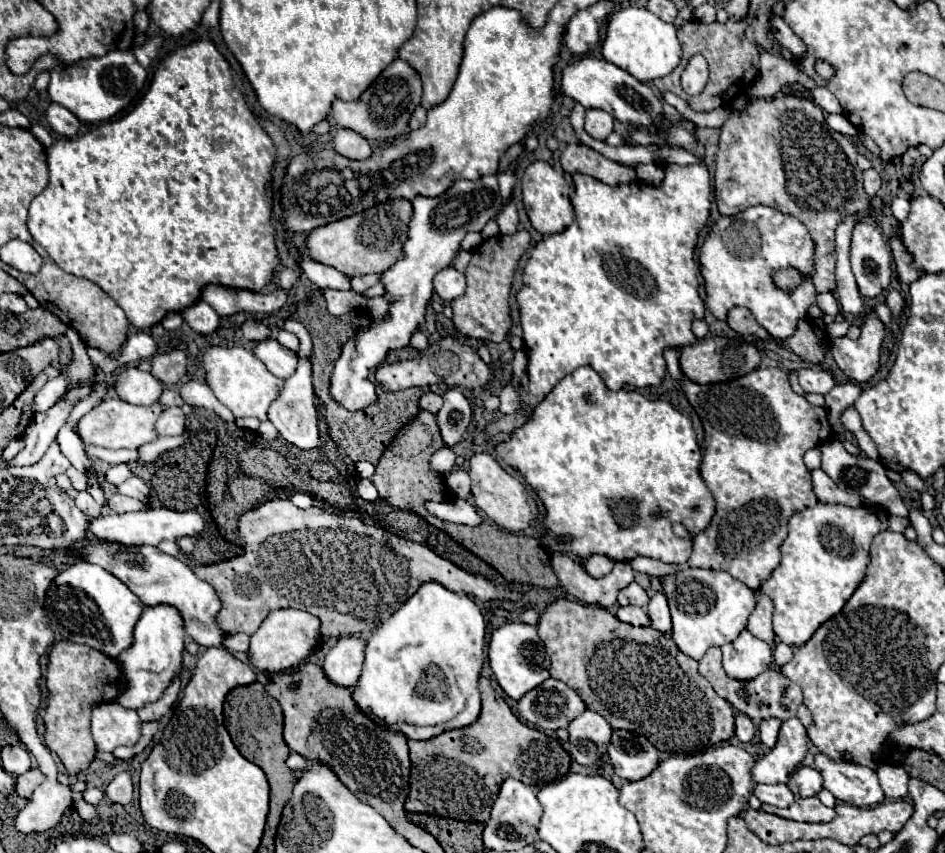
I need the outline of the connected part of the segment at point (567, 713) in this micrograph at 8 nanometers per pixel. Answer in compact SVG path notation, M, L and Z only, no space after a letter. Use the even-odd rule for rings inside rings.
M549 678L519 698L517 712L525 722L539 730L557 730L567 728L581 716L585 704L565 682Z

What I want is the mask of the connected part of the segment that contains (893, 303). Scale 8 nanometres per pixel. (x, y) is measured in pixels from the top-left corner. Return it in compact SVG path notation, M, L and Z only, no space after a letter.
M893 288L889 290L889 294L887 294L887 304L889 304L893 316L899 316L899 314L901 314L901 310L903 310L903 298L901 298L901 294L899 294L897 290L893 290Z

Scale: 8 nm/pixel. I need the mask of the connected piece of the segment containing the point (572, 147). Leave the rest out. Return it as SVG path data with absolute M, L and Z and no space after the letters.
M569 144L561 156L561 164L563 170L569 174L583 172L613 186L638 180L635 169L617 164L609 158L603 158L595 150L585 150L583 144Z

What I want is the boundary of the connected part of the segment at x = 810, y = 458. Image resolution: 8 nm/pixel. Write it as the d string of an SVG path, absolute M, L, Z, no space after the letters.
M811 448L811 450L807 450L807 452L805 452L805 456L803 456L803 460L805 460L805 466L807 466L807 470L809 470L809 472L817 470L817 468L819 468L819 464L821 464L819 448Z

